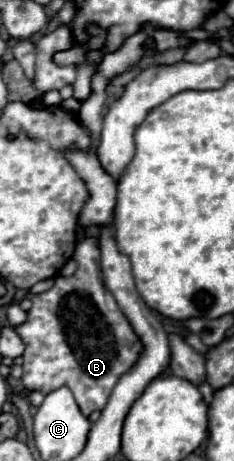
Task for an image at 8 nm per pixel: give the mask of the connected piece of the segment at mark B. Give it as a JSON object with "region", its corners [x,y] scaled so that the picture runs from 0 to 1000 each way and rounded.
{"region":[[[376,514],[333,527],[316,562],[333,570],[325,597],[256,597],[214,631],[137,640],[120,696],[85,705],[68,722],[111,748],[94,770],[103,839],[205,857],[282,835],[308,844],[342,892],[376,905],[393,892],[444,887],[496,826],[581,787],[607,753],[436,610],[419,518]]]}

